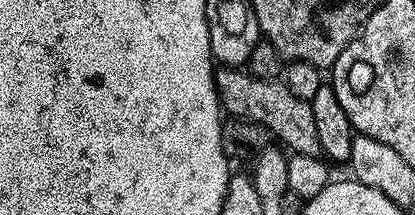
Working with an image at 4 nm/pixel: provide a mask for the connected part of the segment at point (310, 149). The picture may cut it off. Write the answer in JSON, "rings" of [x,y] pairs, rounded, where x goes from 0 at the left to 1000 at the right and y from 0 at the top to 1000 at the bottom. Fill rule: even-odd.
{"rings":[[[535,312],[520,340],[520,409],[533,502],[557,549],[614,563],[646,591],[651,623],[667,651],[672,637],[682,656],[677,670],[701,716],[730,712],[754,730],[769,707],[761,572],[747,474],[704,442],[704,423],[694,423],[677,372],[639,377],[602,353],[600,335],[573,312]]]}

